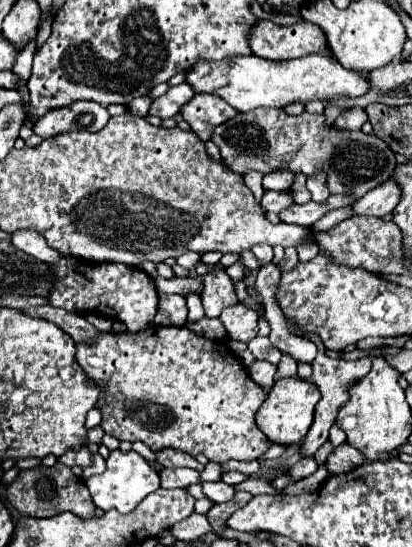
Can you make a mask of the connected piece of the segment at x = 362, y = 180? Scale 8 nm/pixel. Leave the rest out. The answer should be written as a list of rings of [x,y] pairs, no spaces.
[[[251,110],[251,112],[239,112],[235,118],[219,124],[213,130],[213,142],[219,148],[221,160],[225,166],[229,166],[235,174],[247,174],[251,170],[261,172],[263,176],[281,168],[291,170],[293,174],[303,172],[307,178],[313,176],[317,170],[323,170],[327,176],[327,188],[331,194],[349,194],[355,198],[365,196],[369,190],[377,188],[383,184],[387,178],[393,176],[395,172],[395,154],[387,146],[387,142],[379,140],[375,134],[365,134],[363,130],[349,132],[349,130],[339,130],[335,126],[325,126],[325,116],[323,114],[299,114],[291,116],[285,110]]]

